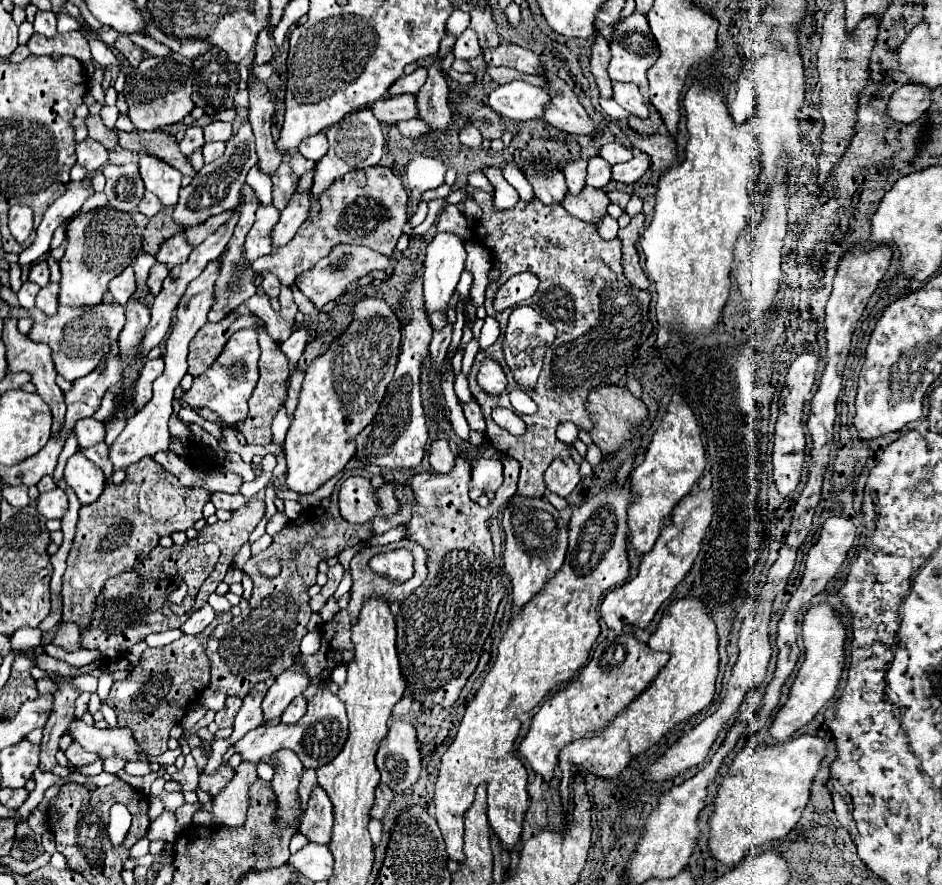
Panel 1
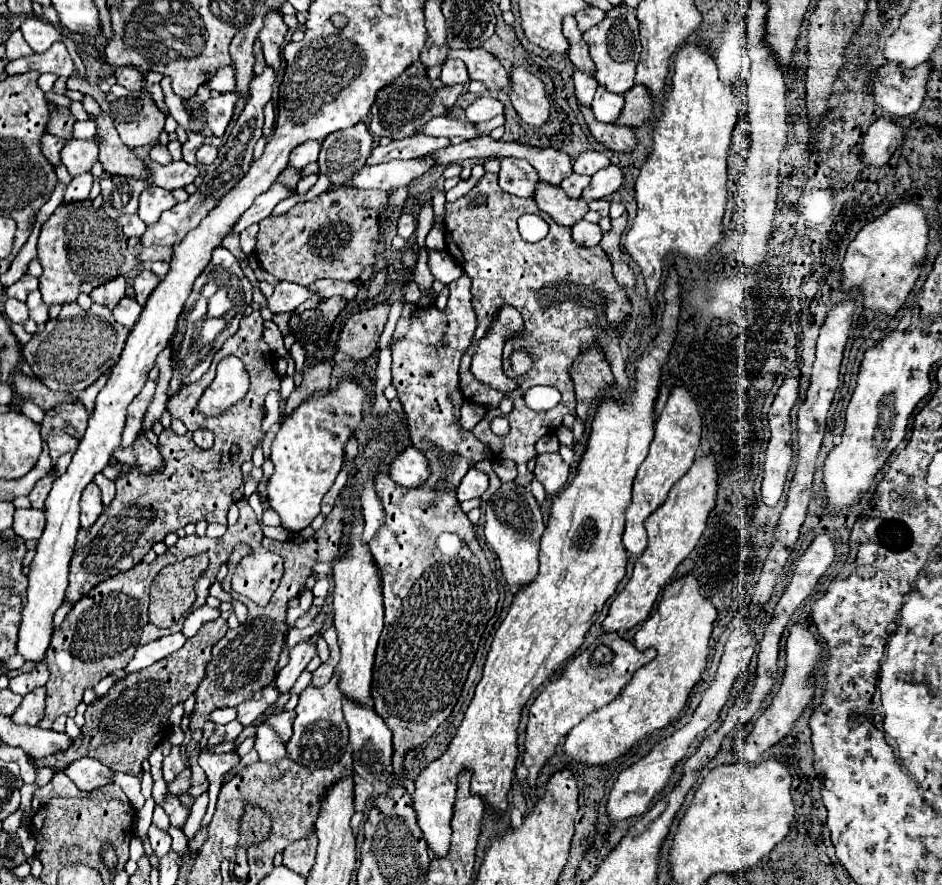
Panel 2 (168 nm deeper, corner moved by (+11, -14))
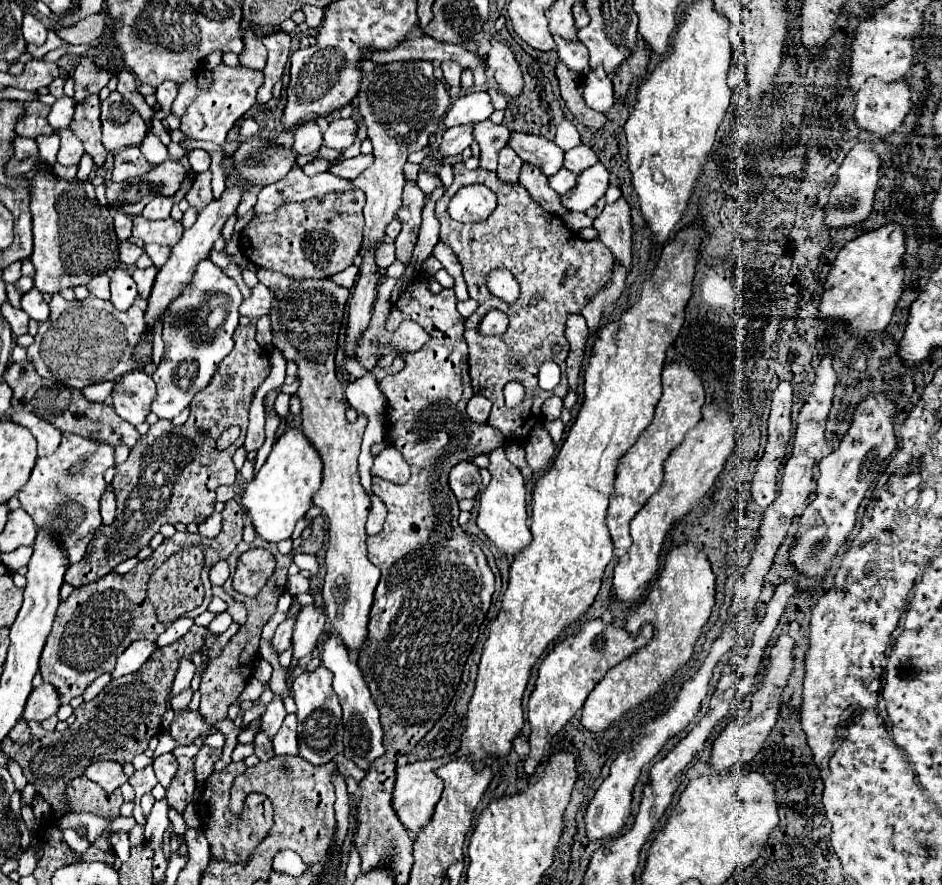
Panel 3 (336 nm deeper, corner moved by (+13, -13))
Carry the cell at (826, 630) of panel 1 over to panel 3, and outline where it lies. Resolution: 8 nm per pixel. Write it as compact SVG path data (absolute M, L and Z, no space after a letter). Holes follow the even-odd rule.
M781 635L777 639L777 643L773 645L771 649L771 663L769 667L765 669L765 675L759 683L759 689L753 693L753 699L751 699L751 709L749 713L737 723L729 722L725 729L721 731L721 735L715 739L713 743L713 751L711 751L711 767L715 771L725 771L733 765L743 765L743 763L749 763L763 747L765 739L769 737L769 733L773 731L777 719L779 719L779 709L781 709L781 695L787 687L787 681L793 673L793 649L795 649L795 639L789 637L789 635Z

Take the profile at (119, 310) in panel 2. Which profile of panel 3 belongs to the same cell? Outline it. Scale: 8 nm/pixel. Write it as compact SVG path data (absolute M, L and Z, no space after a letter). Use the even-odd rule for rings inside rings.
M119 269L119 271L111 271L111 303L117 311L127 311L133 301L137 299L137 291L135 291L135 281L129 275L129 271Z

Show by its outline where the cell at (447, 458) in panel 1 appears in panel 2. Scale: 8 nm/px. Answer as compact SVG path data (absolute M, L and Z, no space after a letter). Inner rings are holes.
M407 446L391 464L389 476L393 482L405 488L421 486L429 476L429 464L423 452L413 446Z

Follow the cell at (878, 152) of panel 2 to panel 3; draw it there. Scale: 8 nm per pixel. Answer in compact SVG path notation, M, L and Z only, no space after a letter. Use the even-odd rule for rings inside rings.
M861 141L849 151L849 155L845 157L845 161L839 167L835 187L833 187L833 191L829 195L829 203L825 207L825 213L827 213L825 225L827 227L837 227L837 229L849 227L849 225L861 223L871 213L873 195L875 195L877 181L879 181L879 167L881 167L881 159L875 153L871 141Z

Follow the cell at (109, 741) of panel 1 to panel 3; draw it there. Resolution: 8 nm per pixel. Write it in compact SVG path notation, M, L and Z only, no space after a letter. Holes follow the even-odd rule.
M19 719L15 723L15 727L9 731L9 737L15 741L15 743L23 743L23 745L31 745L33 737L29 735L29 725L25 719Z

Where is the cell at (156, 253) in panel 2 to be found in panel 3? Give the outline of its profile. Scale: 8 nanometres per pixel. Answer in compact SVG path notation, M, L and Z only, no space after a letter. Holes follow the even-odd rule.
M123 241L123 243L119 245L119 251L121 251L121 259L123 259L123 263L129 265L129 267L133 267L135 261L145 253L143 247L133 245L133 243L129 243L129 241Z

